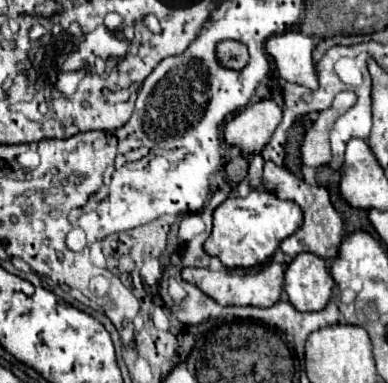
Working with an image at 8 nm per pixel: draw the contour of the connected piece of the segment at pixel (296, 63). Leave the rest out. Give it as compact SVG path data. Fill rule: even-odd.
M288 31L284 35L276 35L268 39L266 51L276 65L280 79L308 87L308 89L318 89L318 79L316 79L314 63L312 63L310 37L298 31Z

